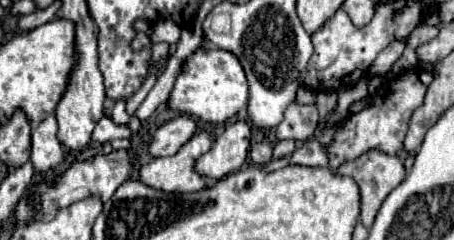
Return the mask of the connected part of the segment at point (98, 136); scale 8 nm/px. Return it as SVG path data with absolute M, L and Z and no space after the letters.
M103 115L101 121L95 125L93 129L93 141L97 143L105 143L105 141L113 141L113 139L129 139L131 137L131 127L129 125L117 125L109 115Z

